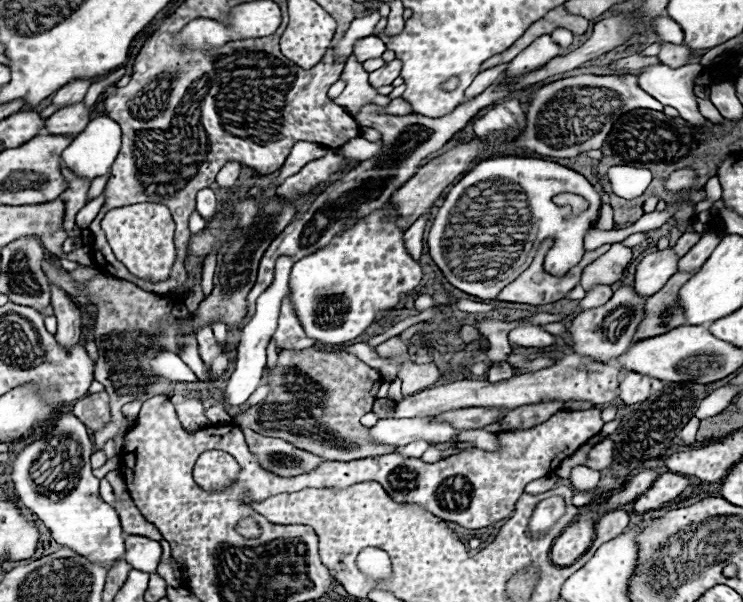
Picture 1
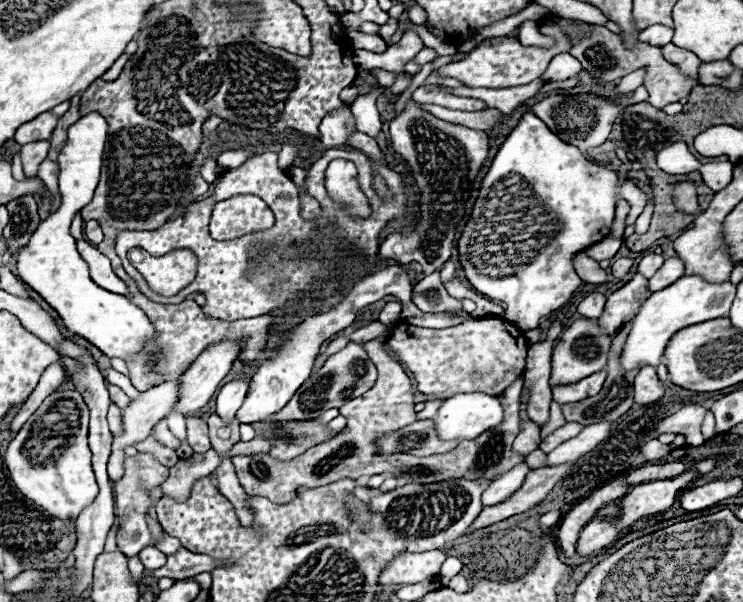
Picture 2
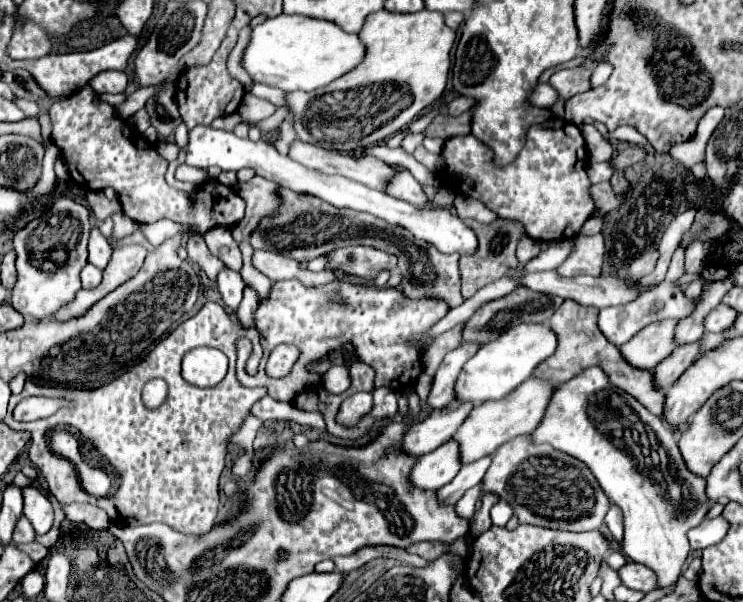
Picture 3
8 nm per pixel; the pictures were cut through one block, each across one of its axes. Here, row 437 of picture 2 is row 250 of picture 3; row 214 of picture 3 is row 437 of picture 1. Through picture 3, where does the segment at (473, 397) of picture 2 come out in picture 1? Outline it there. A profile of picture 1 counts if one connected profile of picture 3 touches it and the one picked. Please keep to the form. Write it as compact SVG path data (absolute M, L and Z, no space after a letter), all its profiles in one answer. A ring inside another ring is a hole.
M416 416L412 420L408 418L386 418L386 420L378 420L374 428L370 428L372 440L374 442L384 442L384 444L394 444L394 446L406 446L414 440L426 440L428 444L452 444L456 442L458 430L452 428L450 424L444 424L440 420L436 420L436 416Z

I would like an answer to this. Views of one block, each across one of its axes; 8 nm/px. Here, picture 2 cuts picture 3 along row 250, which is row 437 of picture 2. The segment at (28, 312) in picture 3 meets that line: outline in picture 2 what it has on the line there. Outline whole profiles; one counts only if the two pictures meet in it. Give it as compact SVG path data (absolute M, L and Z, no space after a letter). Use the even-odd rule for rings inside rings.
M58 390L46 396L46 400L30 416L30 420L22 426L22 430L6 450L6 466L16 488L26 498L34 500L48 514L60 520L76 520L82 508L88 506L98 494L98 484L94 480L90 458L92 454L88 450L88 406L84 404L82 396L76 390Z

